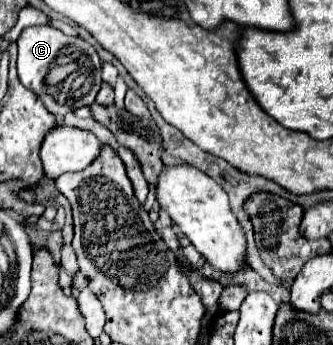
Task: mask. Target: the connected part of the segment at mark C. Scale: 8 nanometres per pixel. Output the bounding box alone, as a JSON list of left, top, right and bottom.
[17,26,101,120]

